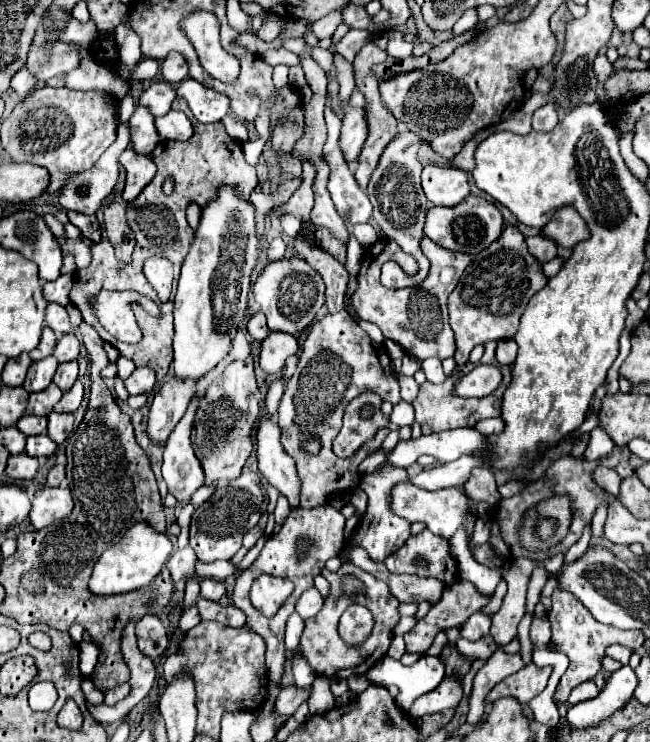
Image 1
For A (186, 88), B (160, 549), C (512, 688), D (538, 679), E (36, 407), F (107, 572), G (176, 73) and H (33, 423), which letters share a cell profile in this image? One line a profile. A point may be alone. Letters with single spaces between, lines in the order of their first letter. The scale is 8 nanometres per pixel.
A
B F
C D
E
G
H

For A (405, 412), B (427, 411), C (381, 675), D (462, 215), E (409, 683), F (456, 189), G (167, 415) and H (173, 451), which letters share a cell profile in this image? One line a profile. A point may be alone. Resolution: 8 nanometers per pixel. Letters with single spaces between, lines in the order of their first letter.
A
B
C E
D
F
G
H

